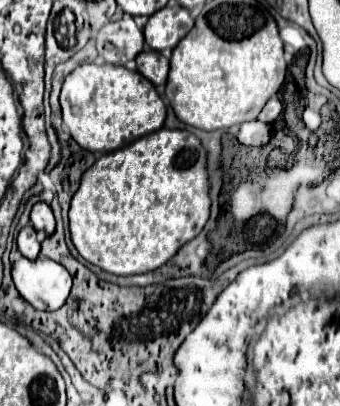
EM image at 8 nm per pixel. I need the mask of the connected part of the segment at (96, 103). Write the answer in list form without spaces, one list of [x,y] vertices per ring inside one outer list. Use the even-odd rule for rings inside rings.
[[[82,64],[72,70],[60,92],[60,106],[70,136],[90,152],[112,152],[122,148],[140,136],[162,128],[166,118],[166,106],[154,90],[154,84],[140,72],[116,64]]]

